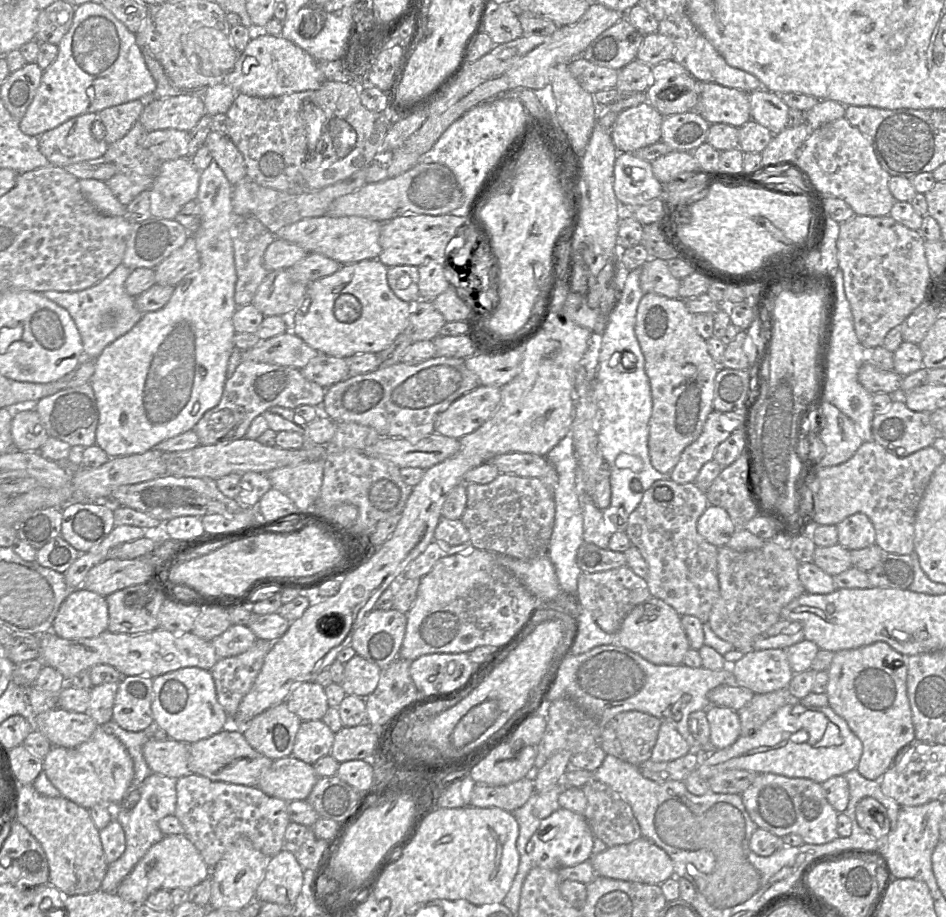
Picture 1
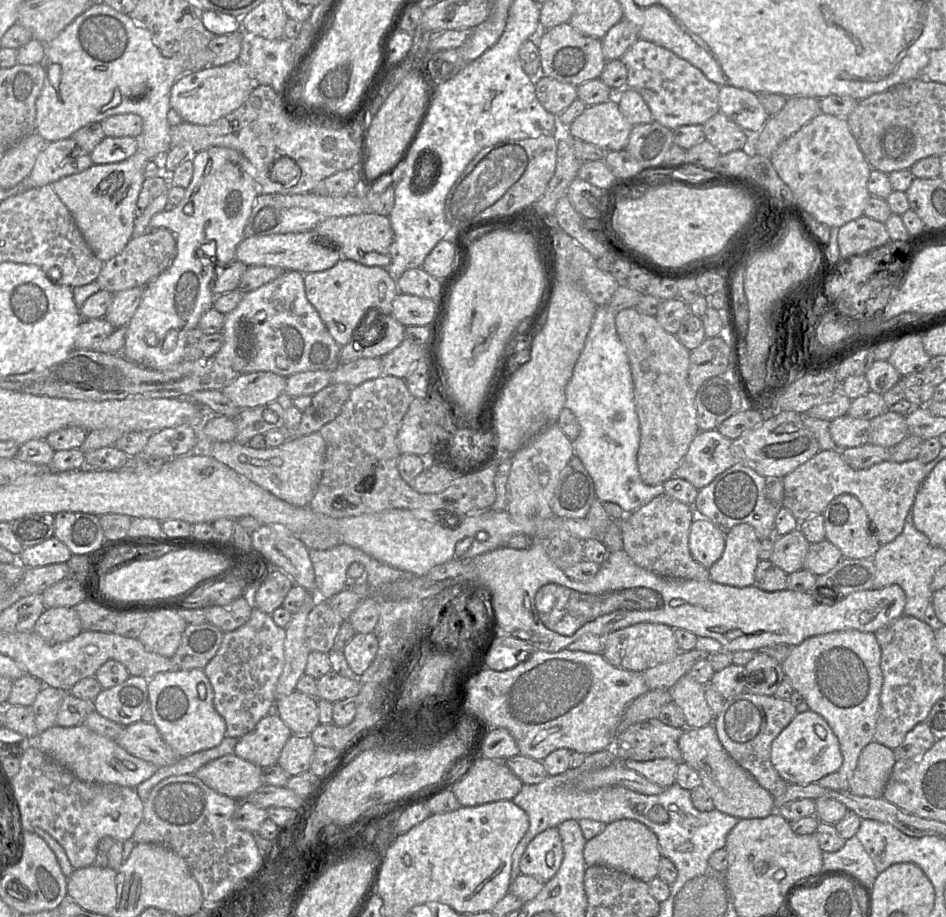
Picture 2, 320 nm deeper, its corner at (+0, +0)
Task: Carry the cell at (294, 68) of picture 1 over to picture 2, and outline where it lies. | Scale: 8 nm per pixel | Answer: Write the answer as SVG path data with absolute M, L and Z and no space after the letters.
M238 61L208 66L181 75L170 90L170 106L183 119L195 125L210 125L240 107L255 87L247 69Z

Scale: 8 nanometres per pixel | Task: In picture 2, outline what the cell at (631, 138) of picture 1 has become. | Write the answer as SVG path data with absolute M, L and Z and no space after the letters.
M616 98L587 106L567 127L574 138L605 151L621 151L628 144L633 125L621 112Z

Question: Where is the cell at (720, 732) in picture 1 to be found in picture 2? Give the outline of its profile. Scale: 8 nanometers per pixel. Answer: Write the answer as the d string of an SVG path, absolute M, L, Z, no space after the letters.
M686 674L669 692L672 702L683 711L687 728L701 728L713 723L714 716L705 697L705 685Z

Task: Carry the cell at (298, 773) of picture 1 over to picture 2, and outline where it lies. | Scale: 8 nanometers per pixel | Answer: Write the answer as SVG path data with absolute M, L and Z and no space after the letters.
M234 754L209 762L193 775L217 793L237 801L263 786L262 768Z

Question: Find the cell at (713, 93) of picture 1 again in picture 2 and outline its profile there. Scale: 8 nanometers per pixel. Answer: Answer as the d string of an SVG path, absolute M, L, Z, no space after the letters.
M638 39L620 60L628 72L626 88L633 89L642 96L651 111L653 121L673 130L685 125L703 125L719 112L720 86L672 51Z

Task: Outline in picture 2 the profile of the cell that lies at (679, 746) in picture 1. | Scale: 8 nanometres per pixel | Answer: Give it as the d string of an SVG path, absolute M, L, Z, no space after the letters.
M659 758L649 761L622 761L623 765L633 770L649 781L667 788L675 783L678 763L669 758Z

